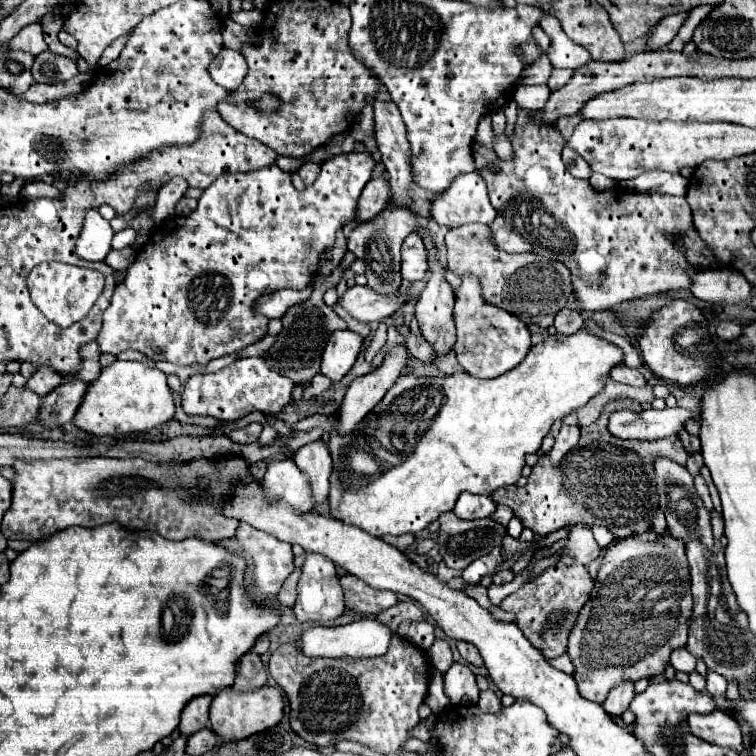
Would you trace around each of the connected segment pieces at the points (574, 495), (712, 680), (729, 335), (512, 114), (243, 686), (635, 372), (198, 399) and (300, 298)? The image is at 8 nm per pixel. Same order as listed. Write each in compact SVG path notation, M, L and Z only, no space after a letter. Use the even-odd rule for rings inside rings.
M631 399L609 401L595 423L591 423L589 427L581 427L581 439L577 447L573 447L563 457L557 469L549 461L549 457L543 455L533 467L525 487L501 487L491 493L493 501L497 505L511 507L515 517L521 519L523 527L531 529L539 537L545 537L573 523L603 525L621 539L651 529L651 513L657 511L653 461L657 457L671 457L673 461L685 465L687 451L683 449L677 435L657 441L621 441L609 435L607 419L613 411L619 409L639 411L639 405L633 405Z
M707 673L707 691L713 699L717 699L717 707L725 711L727 703L725 703L725 687L727 687L727 681L721 679L721 675L715 675L715 673Z
M721 321L715 329L715 335L719 339L725 339L725 341L731 341L731 339L737 339L737 335L741 335L741 325L733 323L733 321Z
M509 100L505 105L504 114L507 120L507 138L509 139L513 134L513 129L518 116L518 105L514 100Z
M247 653L241 657L239 667L237 667L237 679L233 687L229 689L239 689L239 691L255 691L267 685L267 673L265 667L259 659L257 653Z
M617 365L617 367L613 367L613 369L609 371L609 377L611 377L613 381L617 381L617 383L623 383L623 385L637 385L637 387L641 387L641 385L647 383L645 377L639 373L639 369L631 369L631 367L627 367L627 365Z
M247 357L231 363L229 367L223 367L217 373L193 375L183 385L181 407L187 415L239 421L253 411L261 411L265 415L279 413L291 401L291 389L293 389L293 381L271 371L261 357Z
M311 281L305 289L301 289L301 291L297 291L297 289L281 289L281 291L275 291L275 293L271 293L271 295L263 295L263 297L257 301L255 309L257 309L259 313L267 315L269 319L273 319L273 317L283 317L289 307L299 305L299 303L303 303L305 299L309 299L309 297L311 297L311 291L313 291L313 281Z

